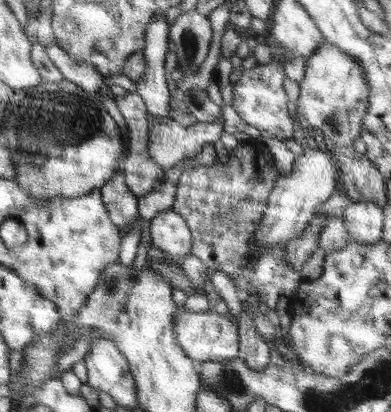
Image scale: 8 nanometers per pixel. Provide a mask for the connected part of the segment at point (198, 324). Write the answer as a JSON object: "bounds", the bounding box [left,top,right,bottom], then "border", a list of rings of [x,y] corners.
{"bounds":[173,310,238,362],"border":[[[179,310],[173,322],[176,342],[191,360],[207,362],[238,358],[238,325],[234,325],[225,315],[220,315],[214,310],[196,313]]]}

